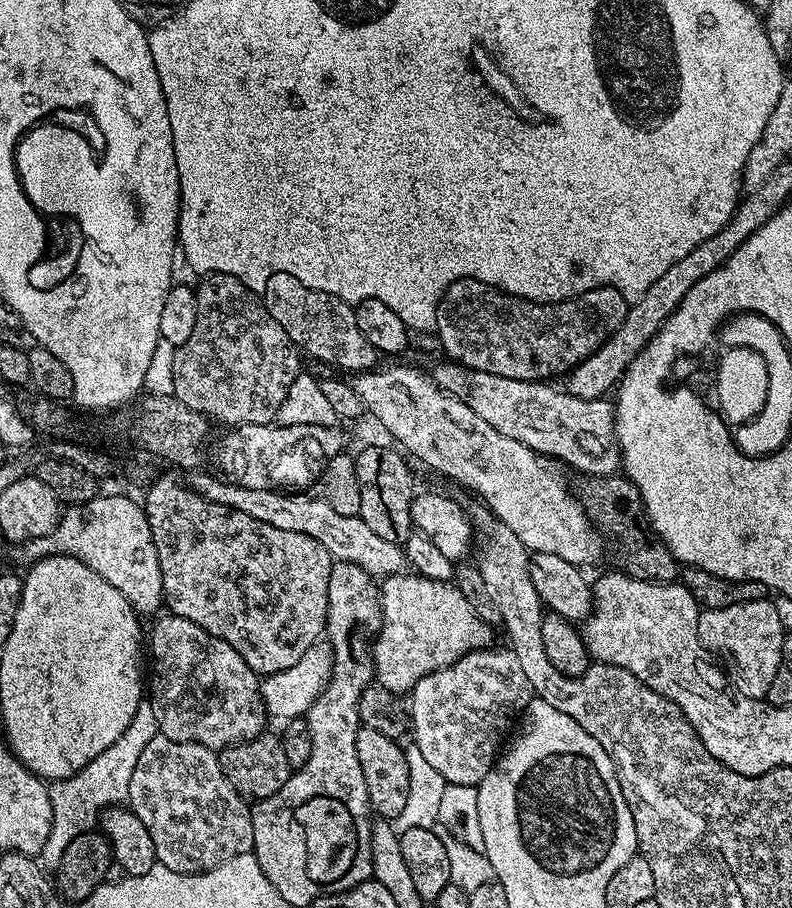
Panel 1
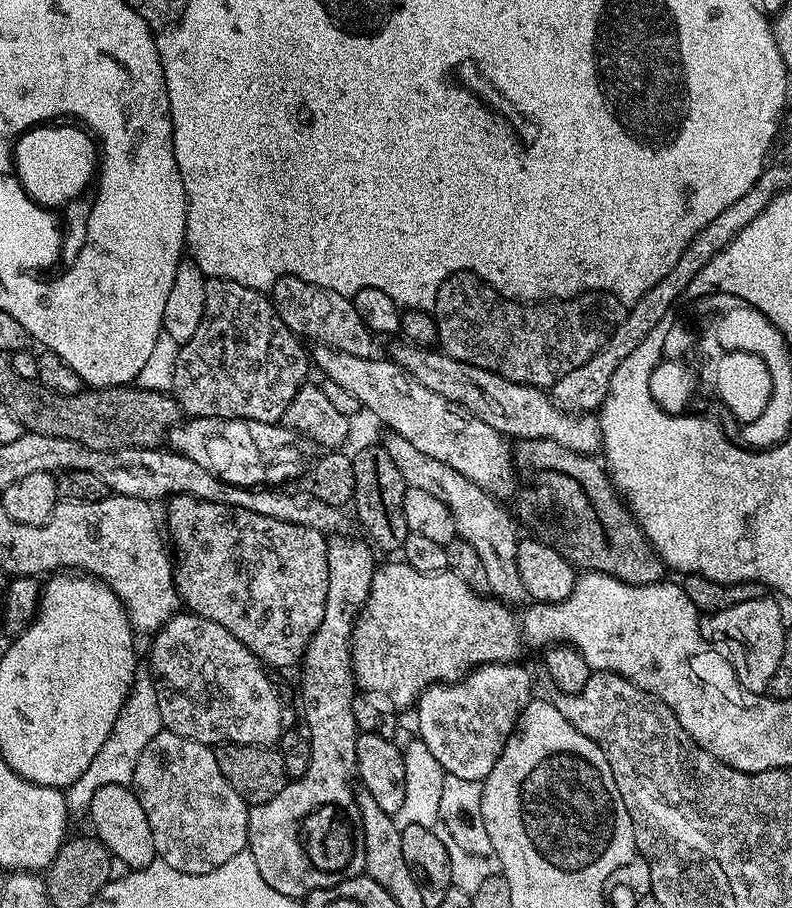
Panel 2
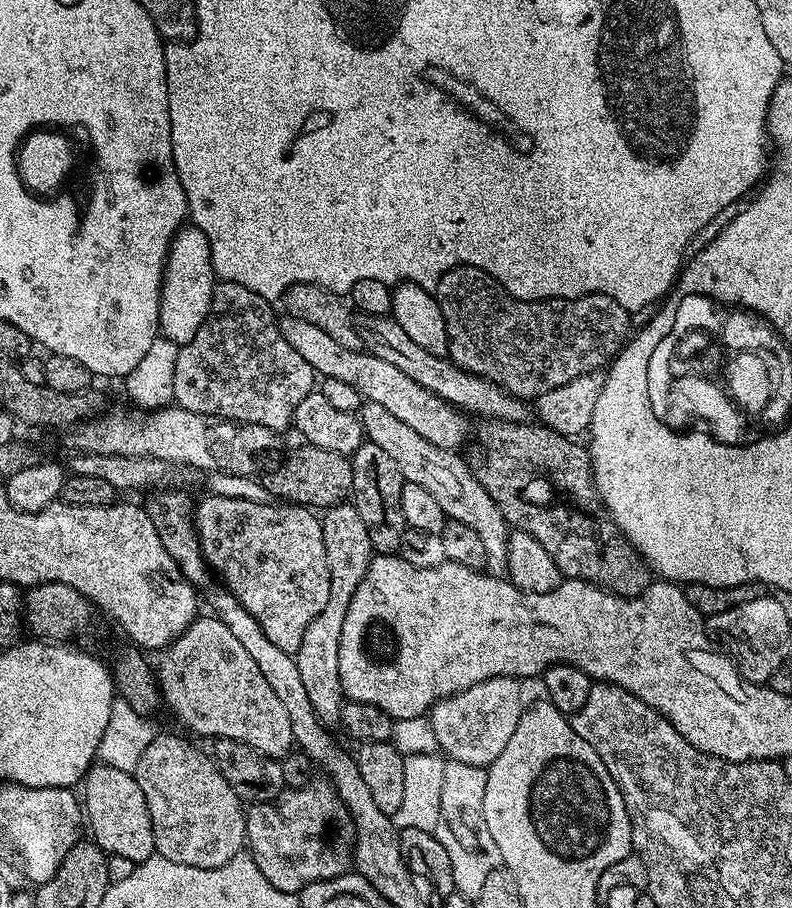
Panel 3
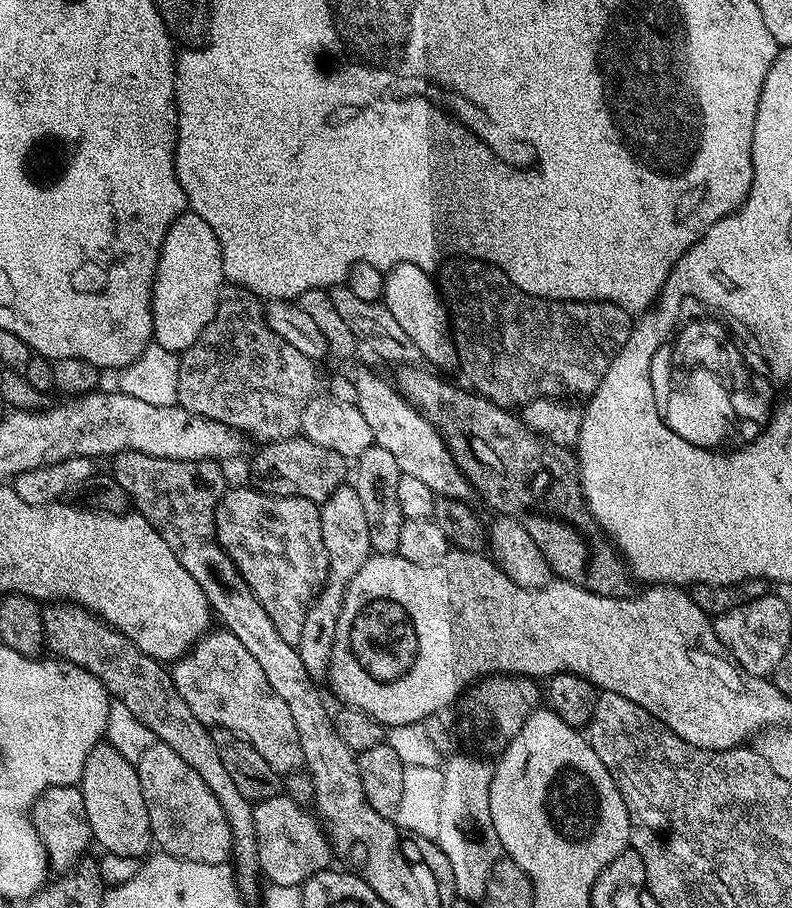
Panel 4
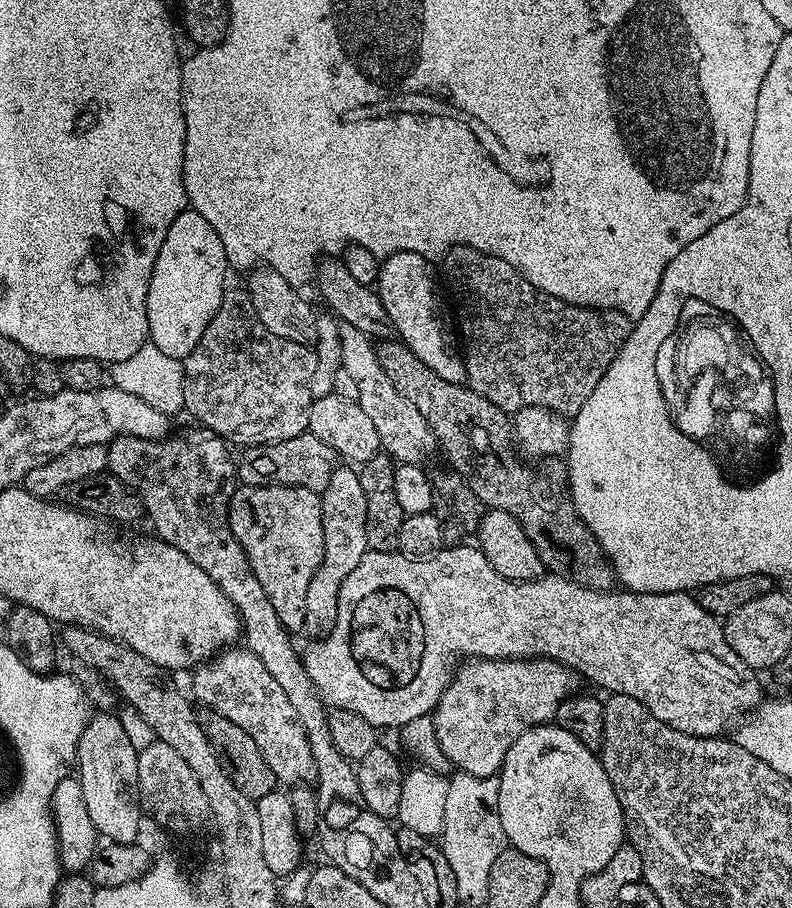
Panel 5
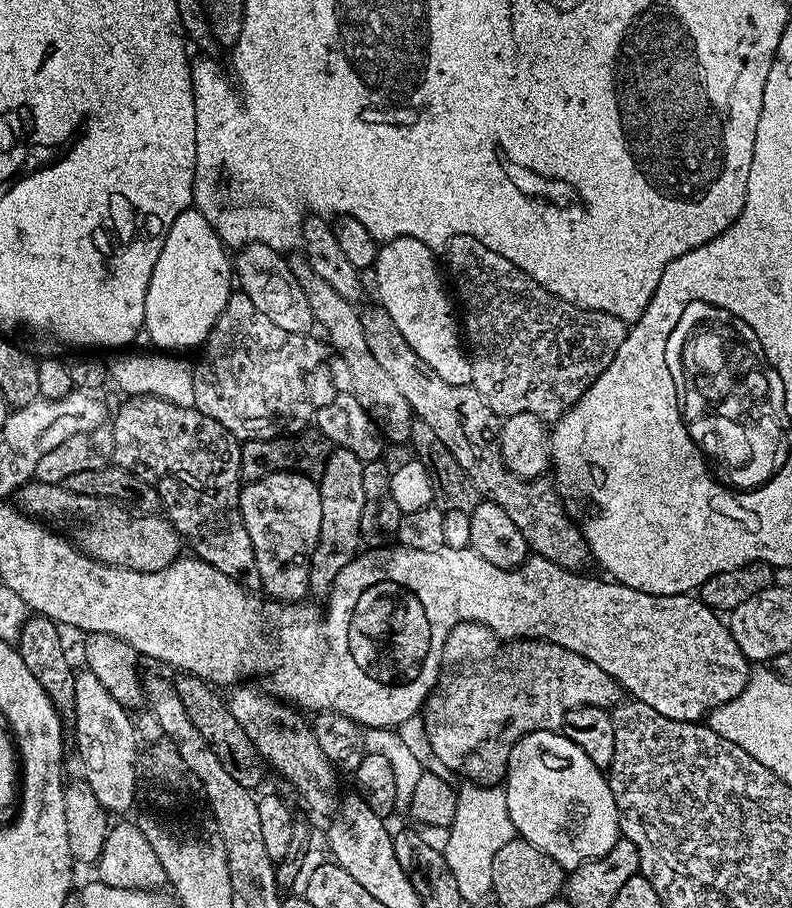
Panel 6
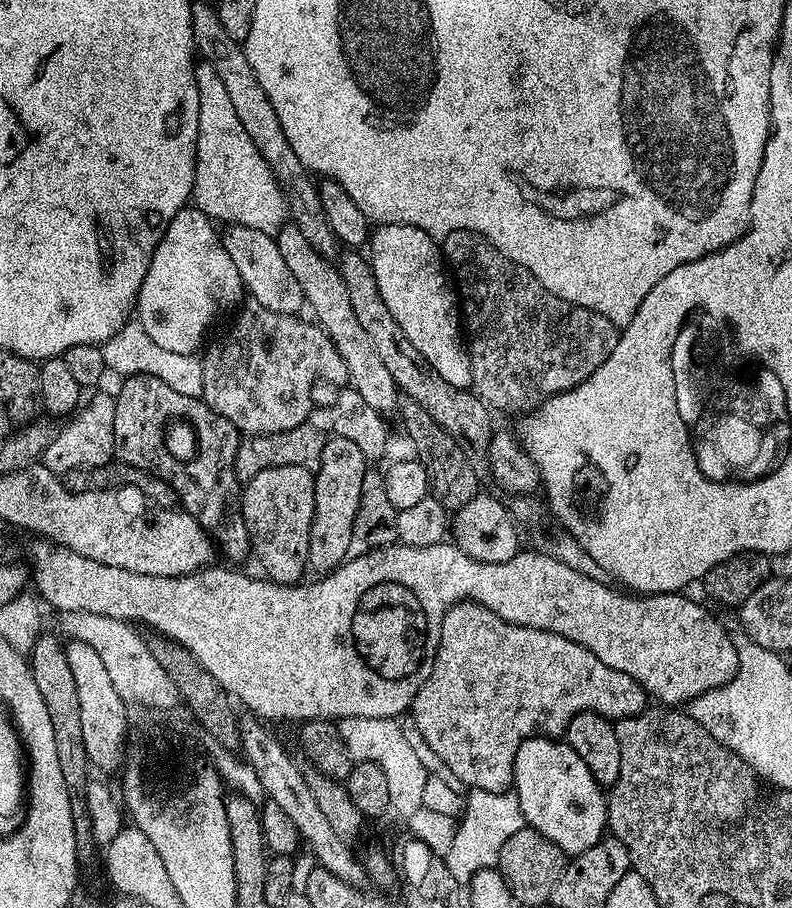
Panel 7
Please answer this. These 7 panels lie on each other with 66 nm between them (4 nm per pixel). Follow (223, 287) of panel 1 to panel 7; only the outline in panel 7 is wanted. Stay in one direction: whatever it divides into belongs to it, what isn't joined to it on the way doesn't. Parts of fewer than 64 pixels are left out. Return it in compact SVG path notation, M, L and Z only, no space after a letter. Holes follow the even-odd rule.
M249 299L247 303L248 305L237 314L232 329L221 340L214 341L212 345L209 343L203 349L205 352L202 352L204 364L202 399L215 412L222 414L222 418L232 422L243 435L265 436L292 430L309 419L308 412L313 411L310 390L316 385L317 380L333 379L334 349L329 340L319 335L312 336L309 340L300 340L303 336L310 335L312 328L314 332L311 319L300 320L299 315L283 316L274 310L266 310L266 306L262 306L257 300Z

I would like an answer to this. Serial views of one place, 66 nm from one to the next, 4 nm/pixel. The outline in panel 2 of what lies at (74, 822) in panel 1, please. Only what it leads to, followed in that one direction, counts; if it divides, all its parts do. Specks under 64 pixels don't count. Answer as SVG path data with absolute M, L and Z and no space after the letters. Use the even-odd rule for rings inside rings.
M137 675L132 690L128 693L128 700L122 706L112 727L112 733L106 738L102 750L98 750L98 754L94 754L94 762L90 762L90 766L84 771L82 778L69 784L66 789L69 813L87 813L94 794L98 790L102 790L102 786L131 785L134 778L134 766L138 766L138 757L154 739L154 734L158 734L163 728L164 724L159 714L158 698L155 696L155 686L151 675Z

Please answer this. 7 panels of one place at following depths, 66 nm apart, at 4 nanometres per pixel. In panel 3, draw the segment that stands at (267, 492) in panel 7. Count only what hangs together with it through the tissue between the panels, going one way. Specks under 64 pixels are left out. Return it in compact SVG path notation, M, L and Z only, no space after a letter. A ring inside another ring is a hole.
M205 495L205 500L195 505L194 523L196 534L200 538L200 549L204 555L204 560L214 569L215 575L222 581L223 587L227 588L236 601L240 603L248 613L258 622L262 634L270 638L278 650L295 654L298 646L302 646L302 637L306 634L306 626L322 614L322 609L326 607L326 602L330 599L330 566L326 562L326 542L322 538L322 520L319 515L311 508L305 508L302 504L289 504L287 502L250 502L246 498L226 498L225 496Z

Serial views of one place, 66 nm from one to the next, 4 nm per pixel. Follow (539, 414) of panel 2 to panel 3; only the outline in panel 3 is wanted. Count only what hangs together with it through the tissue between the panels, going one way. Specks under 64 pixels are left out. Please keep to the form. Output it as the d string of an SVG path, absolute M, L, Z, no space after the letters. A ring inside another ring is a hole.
M361 315L358 327L361 345L367 351L390 362L390 366L402 370L402 374L406 374L406 378L414 378L414 382L418 382L418 386L426 386L426 390L430 390L430 394L434 394L439 400L444 400L468 414L477 412L478 415L484 416L480 418L488 420L505 420L522 424L529 419L530 408L525 401L505 392L503 388L499 388L497 384L478 374L470 374L466 370L462 370L447 356L435 356L430 354L430 350L422 350L422 346L417 346L402 330L402 326L398 326L398 322L392 319L391 315Z

